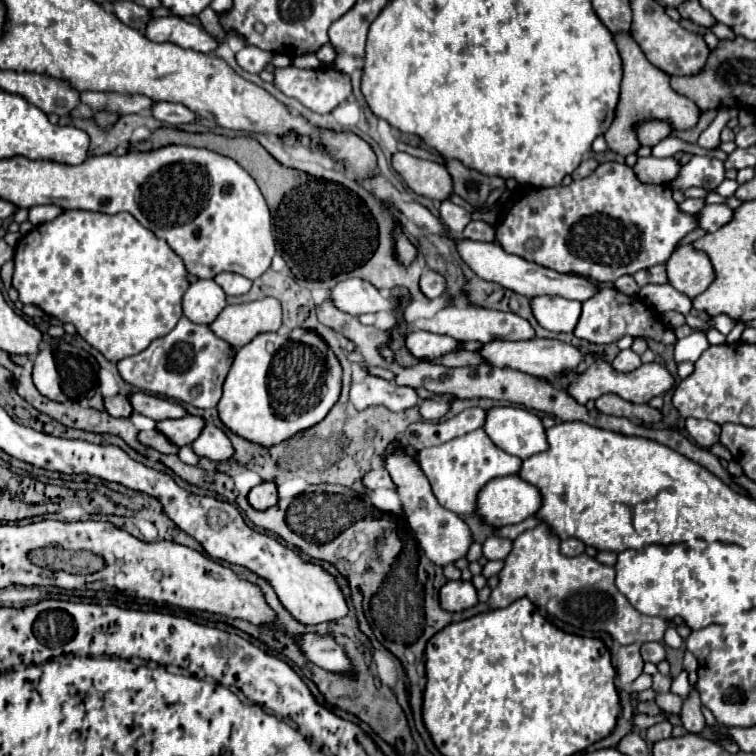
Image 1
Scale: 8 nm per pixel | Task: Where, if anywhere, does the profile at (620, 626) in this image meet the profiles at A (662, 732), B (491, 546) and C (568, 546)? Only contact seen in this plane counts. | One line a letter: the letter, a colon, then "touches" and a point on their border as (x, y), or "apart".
A: apart
B: touches (509, 551)
C: touches (568, 556)

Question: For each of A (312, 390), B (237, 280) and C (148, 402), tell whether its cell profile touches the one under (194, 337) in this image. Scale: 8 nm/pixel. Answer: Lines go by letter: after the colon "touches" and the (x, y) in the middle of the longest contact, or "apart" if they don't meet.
A: touches (225, 378)
B: apart
C: touches (161, 397)

